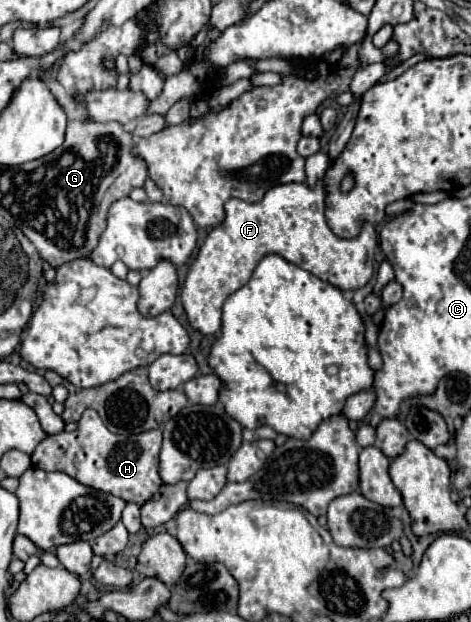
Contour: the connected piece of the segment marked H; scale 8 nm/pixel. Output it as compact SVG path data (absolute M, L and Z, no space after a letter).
M85 409L77 429L67 433L49 435L41 441L31 455L35 467L43 471L61 471L69 477L75 477L79 483L99 489L103 493L111 493L121 497L123 501L131 501L143 505L161 489L161 477L157 471L161 451L161 431L145 431L139 435L115 435L111 433L95 409Z

